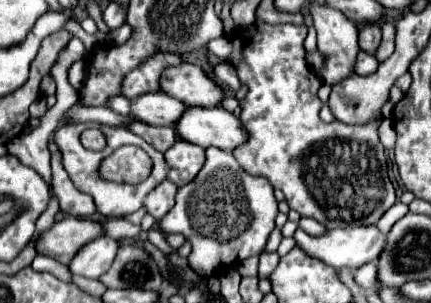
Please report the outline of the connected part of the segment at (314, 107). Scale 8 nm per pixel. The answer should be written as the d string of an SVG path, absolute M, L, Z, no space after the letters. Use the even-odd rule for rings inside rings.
M256 22L254 26L246 28L246 30L240 30L238 36L232 36L232 42L234 42L234 52L230 56L230 64L236 68L238 76L240 76L240 82L248 86L248 96L246 100L242 102L242 114L240 114L240 120L242 124L246 126L248 130L248 142L238 146L234 150L234 156L236 160L240 162L240 166L252 174L252 176L264 176L272 182L274 188L280 188L284 194L286 194L286 202L292 210L296 210L300 216L308 216L308 218L314 218L318 220L320 224L324 224L328 230L332 228L346 228L346 226L370 226L370 224L376 224L382 214L394 204L396 196L394 196L394 186L388 178L388 168L386 168L386 154L384 154L384 146L380 144L378 140L378 126L380 122L370 122L366 126L350 126L350 124L342 124L342 122L322 122L318 112L320 112L320 106L322 106L320 99L317 96L317 92L322 86L322 80L320 78L312 78L312 70L308 68L306 60L304 60L304 38L306 38L306 26L296 26L296 24L276 24L276 26L270 26L270 24L264 24L264 22Z

